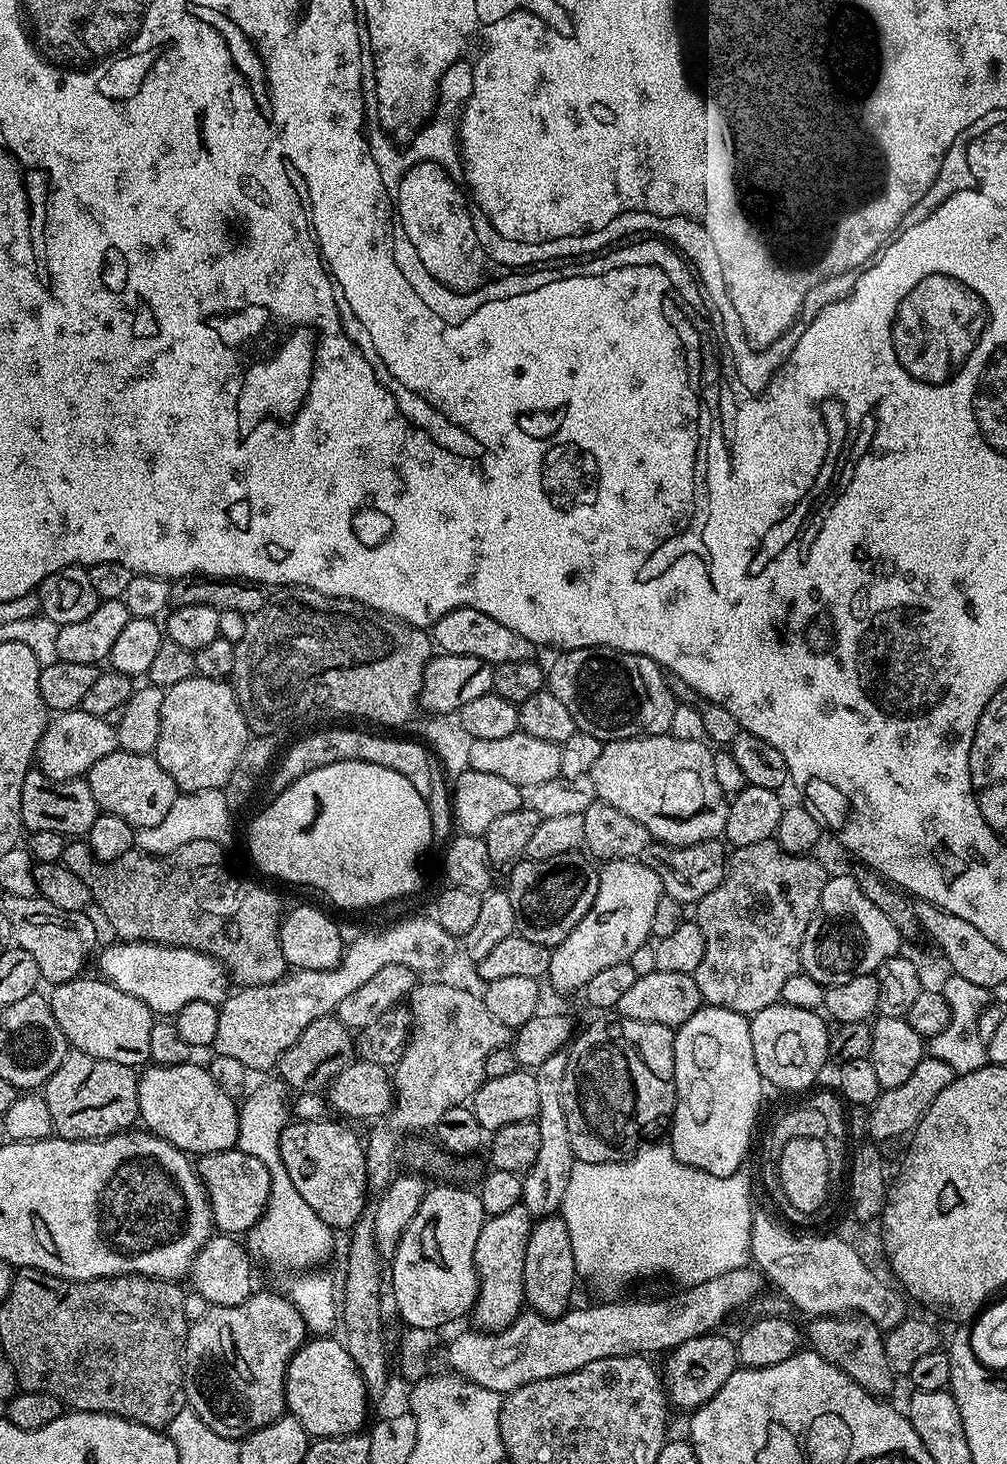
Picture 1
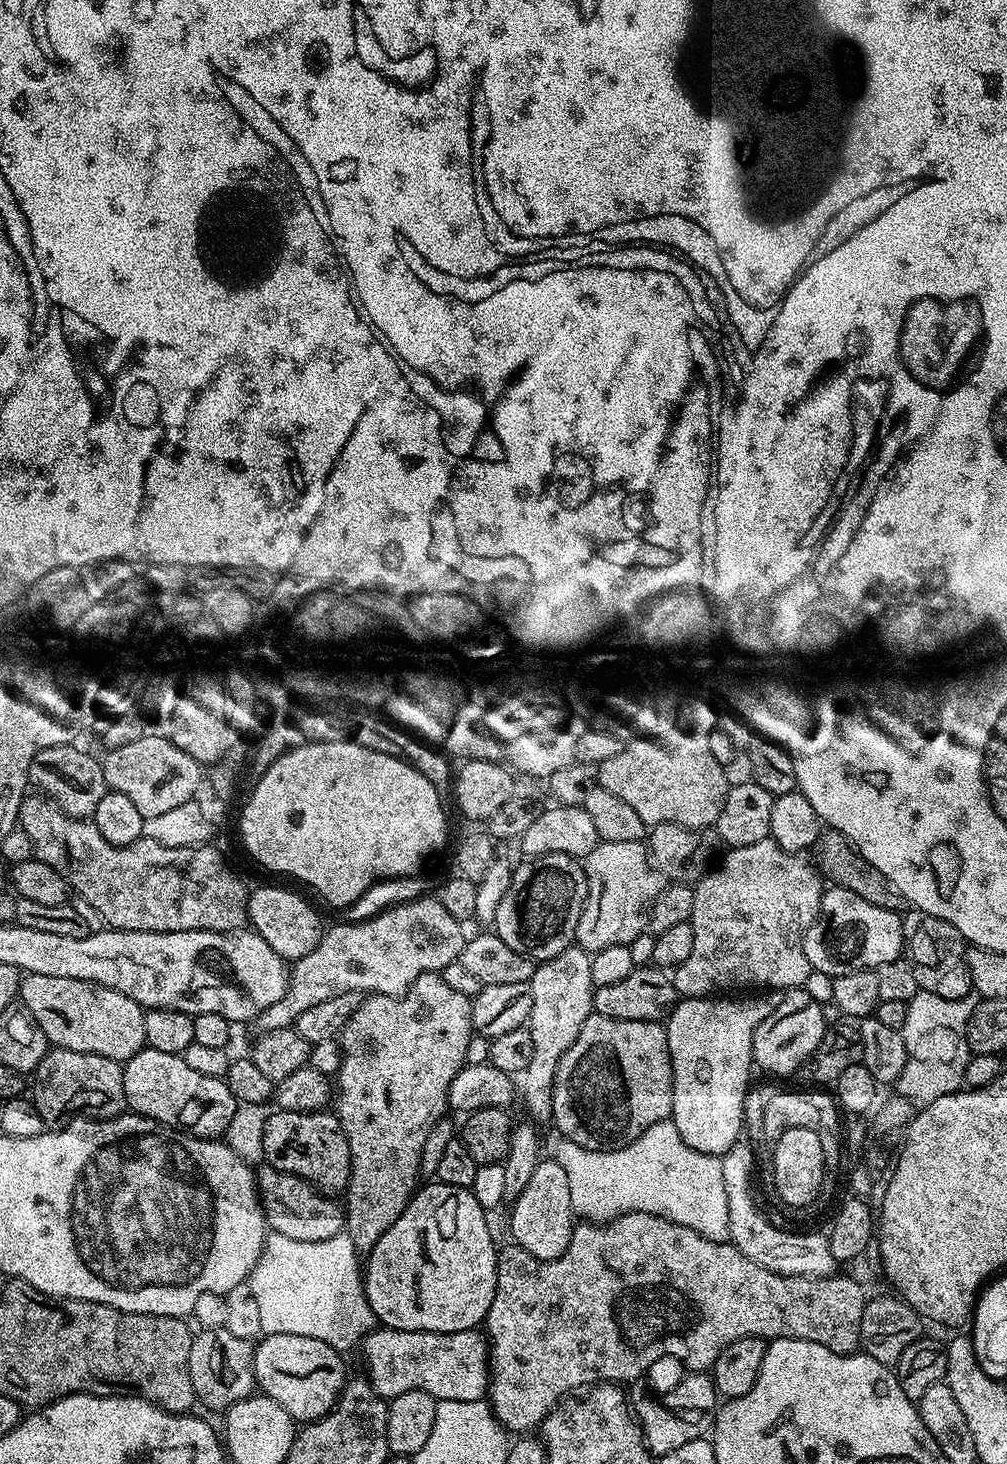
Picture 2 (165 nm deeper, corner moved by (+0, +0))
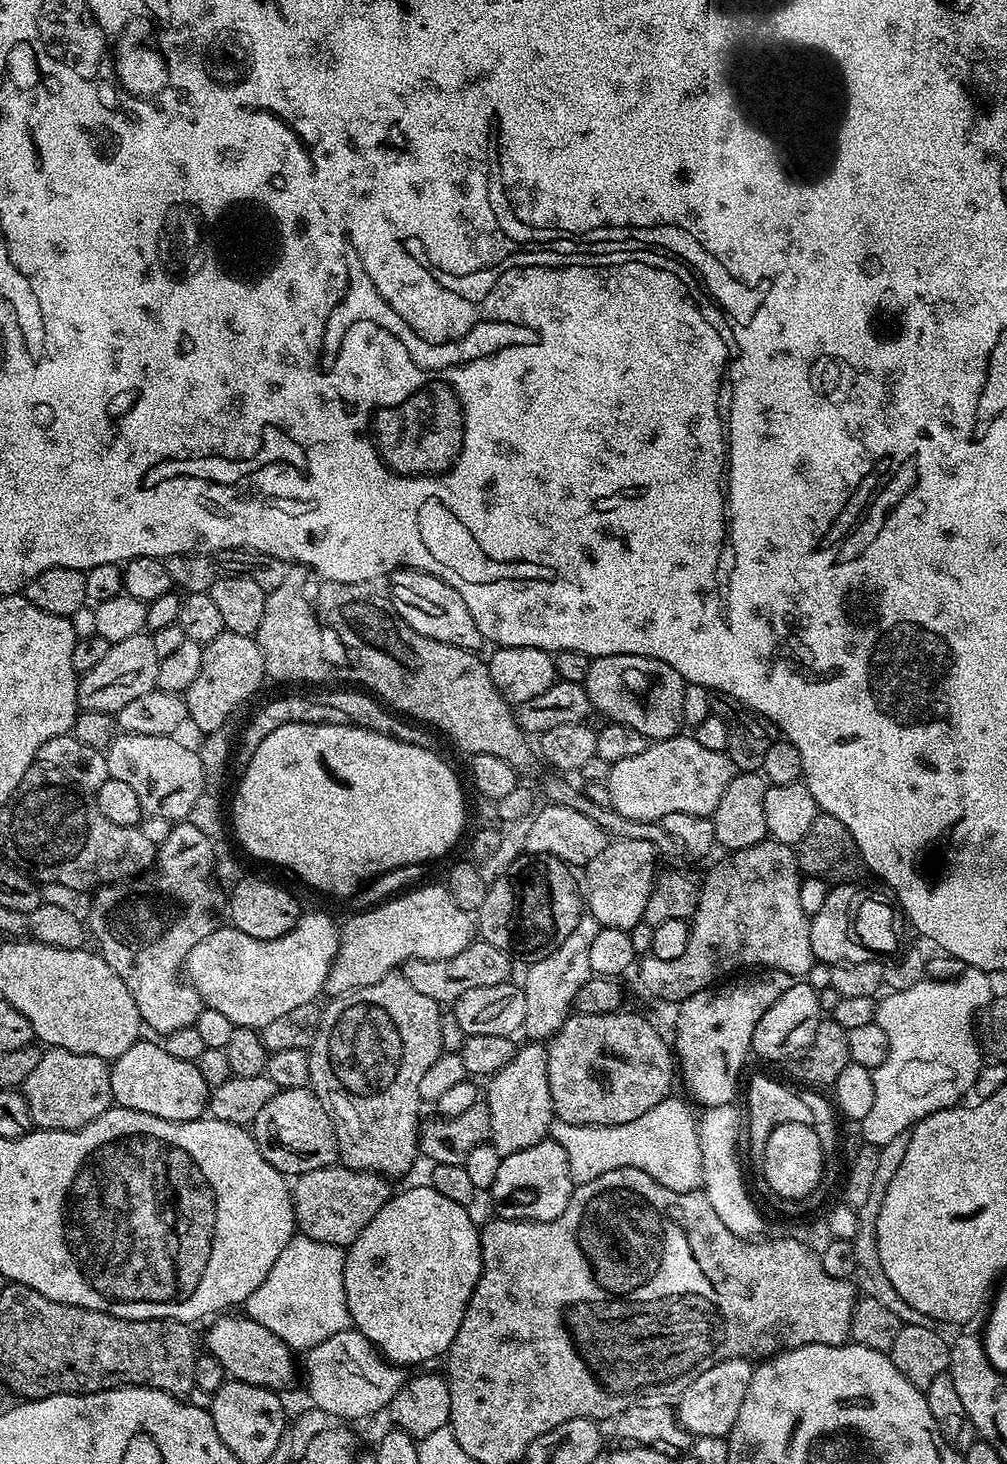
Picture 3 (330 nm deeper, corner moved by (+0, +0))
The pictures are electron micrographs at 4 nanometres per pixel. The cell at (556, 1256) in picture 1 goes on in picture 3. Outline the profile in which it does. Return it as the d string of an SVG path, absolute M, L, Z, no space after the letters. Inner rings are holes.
M552 1139L543 1140L518 1154L510 1154L501 1159L498 1174L494 1178L490 1195L497 1204L495 1215L505 1220L532 1220L550 1222L566 1210L566 1202L572 1197L572 1175L566 1150Z

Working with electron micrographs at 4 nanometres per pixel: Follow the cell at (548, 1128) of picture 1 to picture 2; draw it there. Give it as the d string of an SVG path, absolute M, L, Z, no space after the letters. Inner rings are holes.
M570 946L554 958L536 964L536 972L530 981L532 985L532 1005L526 1027L534 1041L530 1063L518 1080L518 1096L524 1099L528 1112L537 1125L546 1125L552 1119L552 1099L554 1098L554 1074L562 1054L574 1046L582 1022L593 1015L592 995L594 985L590 978L590 953L579 946Z

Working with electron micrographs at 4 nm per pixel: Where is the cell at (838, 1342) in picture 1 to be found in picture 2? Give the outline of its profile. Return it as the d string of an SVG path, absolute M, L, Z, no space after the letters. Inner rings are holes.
M625 1212L617 1220L607 1222L577 1223L573 1227L572 1237L566 1250L557 1260L539 1260L526 1250L515 1246L501 1247L496 1253L494 1302L490 1302L488 1317L484 1319L482 1325L488 1341L488 1370L490 1373L486 1399L492 1405L496 1421L505 1430L512 1434L528 1434L531 1433L528 1432L531 1428L532 1431L539 1429L553 1408L568 1396L567 1392L576 1394L601 1382L617 1386L627 1385L627 1380L638 1379L651 1364L658 1363L663 1356L673 1356L674 1359L681 1360L688 1367L685 1369L689 1373L704 1372L711 1369L718 1354L722 1354L722 1350L726 1350L726 1346L730 1346L730 1342L738 1342L738 1338L750 1338L751 1336L758 1336L765 1342L794 1338L806 1342L818 1342L818 1346L826 1346L826 1350L845 1354L855 1353L861 1347L860 1331L862 1330L866 1293L862 1290L862 1286L858 1286L858 1282L852 1279L851 1275L840 1275L783 1276L758 1266L758 1262L750 1262L750 1258L746 1258L746 1254L742 1254L731 1242L711 1240L700 1236L686 1226L664 1220L661 1216L651 1216L645 1212Z

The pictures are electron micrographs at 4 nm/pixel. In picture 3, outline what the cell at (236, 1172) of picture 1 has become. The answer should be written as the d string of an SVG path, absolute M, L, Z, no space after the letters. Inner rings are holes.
M339 1163L328 1168L301 1172L295 1177L292 1188L292 1203L296 1205L296 1226L301 1236L314 1238L314 1242L326 1242L347 1246L353 1244L366 1230L370 1218L382 1210L387 1200L394 1195L385 1177L374 1172L359 1172L345 1168Z

